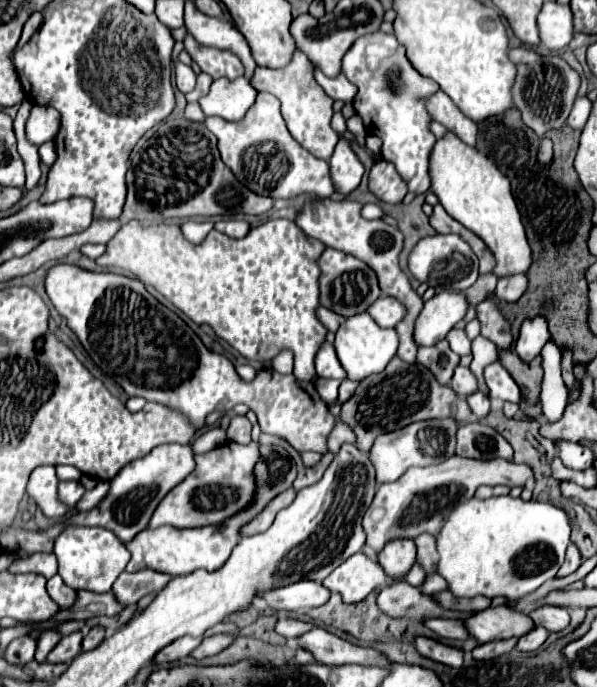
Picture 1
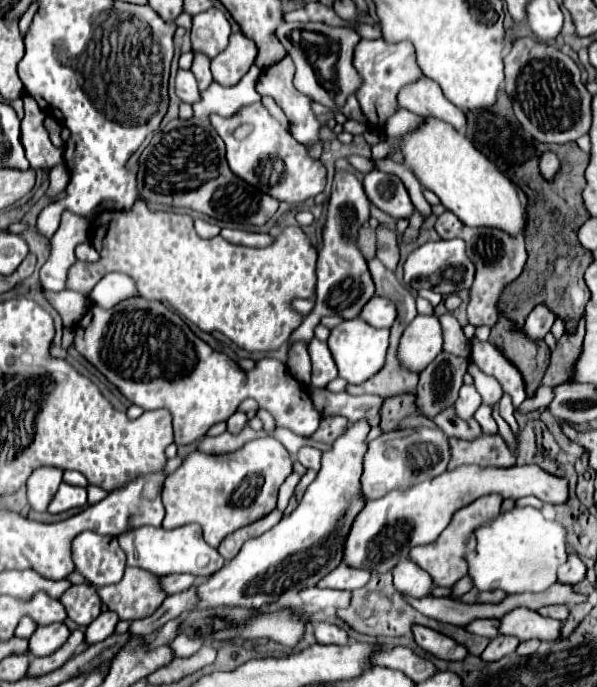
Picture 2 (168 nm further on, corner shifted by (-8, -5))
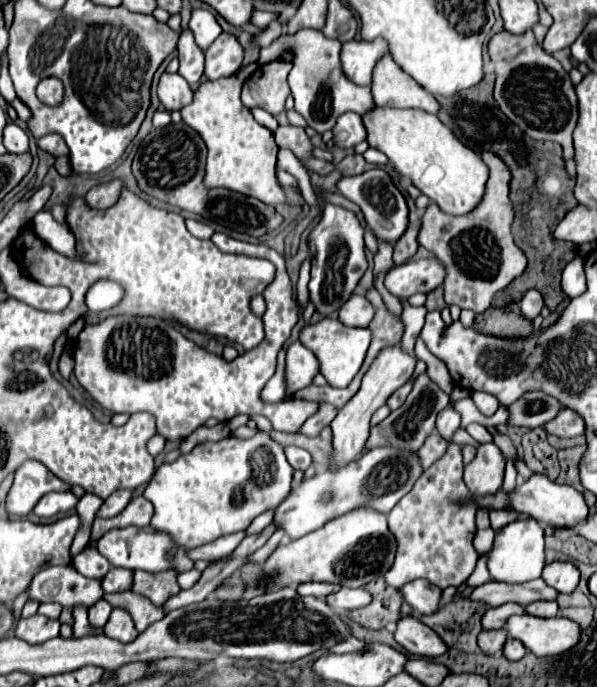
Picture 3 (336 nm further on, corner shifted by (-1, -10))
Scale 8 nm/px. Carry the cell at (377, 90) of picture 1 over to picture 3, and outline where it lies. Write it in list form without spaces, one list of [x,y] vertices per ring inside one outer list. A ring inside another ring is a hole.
[[[377,38],[373,42],[367,42],[367,40],[345,42],[343,50],[341,50],[343,72],[355,84],[371,86],[375,64],[379,64],[379,60],[389,54],[391,52],[383,38]]]

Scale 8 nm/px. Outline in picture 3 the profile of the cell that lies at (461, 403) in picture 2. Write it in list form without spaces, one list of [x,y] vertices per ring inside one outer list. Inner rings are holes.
[[[447,406],[439,412],[437,416],[437,432],[445,438],[451,440],[451,436],[457,432],[457,428],[461,426],[461,416],[459,412],[455,412],[453,406]]]

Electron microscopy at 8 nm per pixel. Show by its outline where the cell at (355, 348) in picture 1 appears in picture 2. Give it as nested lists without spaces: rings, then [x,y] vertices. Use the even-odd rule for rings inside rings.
[[[358,317],[342,321],[334,329],[330,329],[328,347],[334,357],[336,367],[340,369],[340,377],[356,385],[356,383],[366,381],[378,369],[382,369],[382,363],[386,359],[386,349],[388,349],[388,335],[390,335],[388,329],[376,329]]]

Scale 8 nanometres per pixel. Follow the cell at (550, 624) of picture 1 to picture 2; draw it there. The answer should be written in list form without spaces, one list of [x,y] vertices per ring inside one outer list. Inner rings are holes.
[[[546,605],[546,607],[538,609],[538,613],[544,615],[544,617],[552,617],[552,619],[558,619],[558,621],[566,621],[568,607],[566,605]]]

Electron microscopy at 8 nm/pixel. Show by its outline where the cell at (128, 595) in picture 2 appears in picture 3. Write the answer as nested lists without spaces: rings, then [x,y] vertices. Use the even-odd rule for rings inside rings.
[[[135,570],[129,590],[139,596],[149,598],[155,606],[163,606],[169,596],[179,592],[177,572],[167,570],[167,572],[159,572],[159,574],[147,574],[143,570]]]

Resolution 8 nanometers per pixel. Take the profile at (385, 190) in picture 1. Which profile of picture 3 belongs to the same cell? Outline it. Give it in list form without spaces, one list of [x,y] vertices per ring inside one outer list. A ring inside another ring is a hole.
[[[371,168],[359,176],[341,178],[337,184],[337,190],[363,210],[367,228],[371,228],[379,240],[397,242],[401,238],[401,234],[407,228],[407,202],[405,202],[403,194],[395,188],[393,180],[389,178],[389,174],[385,170]]]

